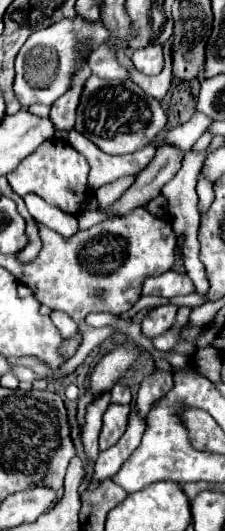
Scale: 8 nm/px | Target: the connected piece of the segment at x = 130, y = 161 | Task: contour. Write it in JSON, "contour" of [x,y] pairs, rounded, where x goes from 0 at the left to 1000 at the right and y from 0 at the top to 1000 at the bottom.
{"contour":[[[311,247],[302,250],[302,269],[347,284],[364,288],[382,299],[391,299],[391,311],[400,311],[400,330],[391,330],[391,352],[409,360],[427,360],[436,352],[453,352],[462,345],[489,345],[489,341],[516,341],[524,333],[551,333],[551,330],[604,330],[622,326],[684,296],[693,281],[684,273],[658,273],[640,281],[613,281],[604,288],[578,288],[578,292],[471,292],[453,288],[409,266],[391,266],[382,258],[364,258],[347,247]]]}

